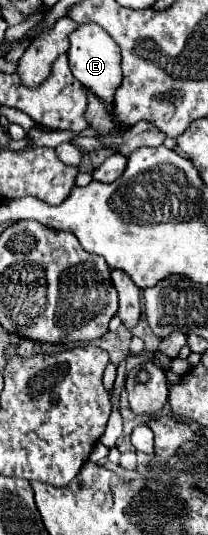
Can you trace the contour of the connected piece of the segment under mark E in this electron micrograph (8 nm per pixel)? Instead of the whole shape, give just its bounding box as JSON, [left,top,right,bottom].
[69,23,123,113]

